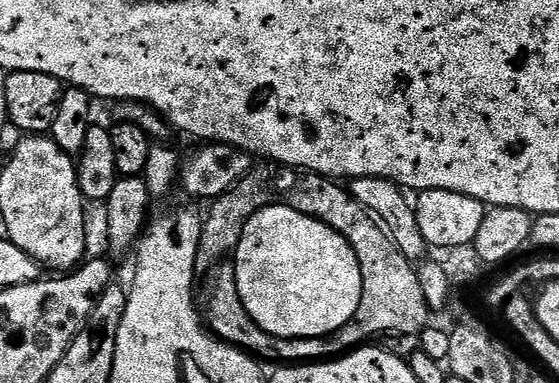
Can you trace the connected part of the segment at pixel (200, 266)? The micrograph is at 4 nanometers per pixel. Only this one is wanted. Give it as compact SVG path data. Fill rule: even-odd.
M262 163L255 166L238 183L234 184L218 198L215 198L208 213L205 212L201 225L202 235L199 236L198 255L195 256L195 269L197 276L205 276L214 265L221 259L227 258L235 252L237 244L244 233L245 225L257 211L266 206L287 205L304 215L323 222L329 228L335 230L345 239L348 233L360 233L360 254L356 256L360 274L362 275L362 299L358 303L358 311L346 327L342 327L331 339L325 340L323 337L299 337L298 339L286 339L278 335L270 335L250 319L246 307L240 298L238 287L232 289L232 281L216 281L216 289L206 289L206 299L208 299L208 317L206 313L206 325L209 330L225 345L233 345L235 349L242 349L245 353L259 359L261 362L276 361L277 366L302 365L305 363L315 363L317 361L326 361L335 359L343 354L352 352L353 349L359 349L371 337L380 337L383 333L397 333L400 337L415 338L421 331L429 328L430 310L426 303L426 295L422 291L419 272L414 268L413 262L408 261L382 235L381 229L364 208L353 200L351 194L340 187L335 180L327 177L321 177L317 173L302 172L291 166L280 166L275 163Z

